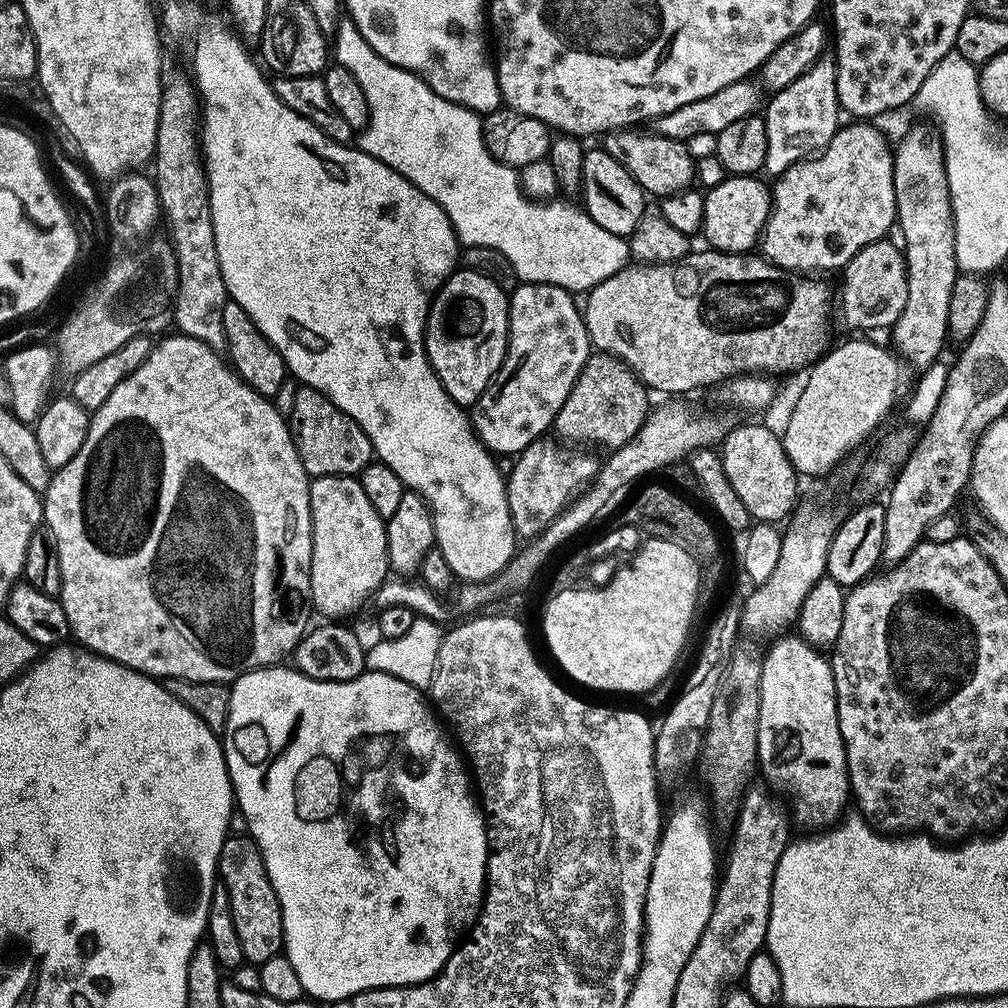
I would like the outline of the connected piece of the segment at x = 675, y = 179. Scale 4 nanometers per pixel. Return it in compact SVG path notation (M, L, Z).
M617 130L603 137L603 151L608 152L638 182L638 186L649 197L667 198L679 192L689 191L697 183L697 161L688 152L687 143L671 140L665 136L649 134L644 130Z

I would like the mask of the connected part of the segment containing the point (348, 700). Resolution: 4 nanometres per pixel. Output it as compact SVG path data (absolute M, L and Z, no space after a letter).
M292 666L260 668L257 672L246 674L242 679L235 681L231 685L230 691L232 694L230 698L230 722L222 733L222 743L224 745L224 757L228 763L228 773L232 779L234 800L238 805L239 815L241 812L248 819L247 835L251 836L256 845L262 850L262 858L266 862L270 882L278 894L278 902L282 906L282 918L284 919L284 952L288 957L290 966L294 966L299 980L302 981L305 997L311 998L313 1001L315 1001L314 999L321 1000L324 1004L339 1006L344 1000L354 998L363 992L373 992L379 988L412 988L416 984L427 984L428 981L440 975L440 971L446 967L450 962L452 953L456 951L458 941L476 923L482 911L484 893L488 887L488 821L481 805L478 803L478 796L474 791L474 780L466 767L465 757L461 755L457 745L450 739L445 725L438 719L437 713L434 711L433 705L426 699L425 693L404 681L400 681L398 678L387 676L384 673L369 671L367 674L359 676L354 682L331 684L330 682L318 682L306 678Z

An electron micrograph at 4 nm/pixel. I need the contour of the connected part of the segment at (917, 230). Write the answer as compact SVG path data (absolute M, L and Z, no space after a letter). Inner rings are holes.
M916 128L904 136L904 141L894 148L893 166L894 190L897 196L898 232L904 235L903 251L906 253L906 275L908 278L908 299L902 318L898 318L896 327L890 336L896 343L895 351L905 361L912 360L916 368L928 368L940 356L944 348L944 339L949 339L948 319L950 318L950 298L958 269L955 256L955 218L951 206L951 194L947 184L947 170L944 166L944 145L941 137L928 128Z

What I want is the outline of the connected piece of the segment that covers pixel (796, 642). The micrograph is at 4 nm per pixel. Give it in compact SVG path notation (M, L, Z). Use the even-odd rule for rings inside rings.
M793 634L793 636L785 635L783 638L785 640L780 640L777 642L776 645L773 646L769 652L766 652L766 655L763 657L764 659L764 669L762 670L762 686L760 687L760 693L762 694L762 710L760 711L760 721L758 722L758 768L761 772L764 771L764 776L768 779L767 787L769 789L775 790L777 793L780 793L784 790L792 791L792 804L790 803L790 812L791 815L794 817L795 823L797 824L805 824L808 827L808 830L824 830L827 829L829 826L835 825L837 821L841 819L845 815L846 809L844 807L847 806L848 800L850 804L850 797L852 796L852 784L848 780L848 759L846 758L846 746L844 745L844 739L842 738L842 726L840 725L840 719L838 718L838 690L836 689L836 683L834 682L834 670L832 669L832 661L829 659L827 655L821 649L812 648L811 645L807 643L804 639L801 639L799 635Z

